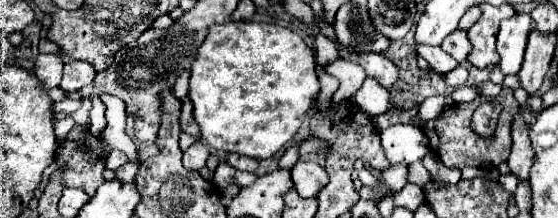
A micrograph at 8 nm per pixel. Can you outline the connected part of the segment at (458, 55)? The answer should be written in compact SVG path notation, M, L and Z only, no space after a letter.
M455 30L455 32L451 32L451 34L443 40L441 48L458 63L462 63L467 60L467 56L469 56L469 52L471 52L473 46L471 46L471 42L469 42L467 30Z

